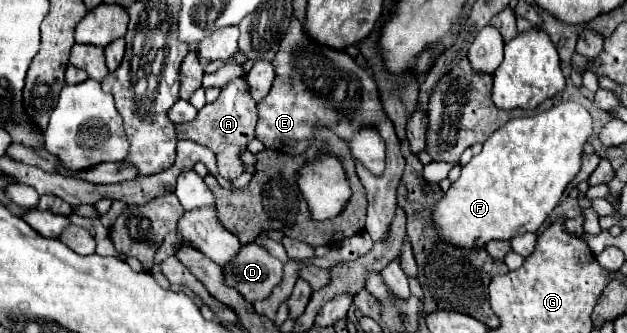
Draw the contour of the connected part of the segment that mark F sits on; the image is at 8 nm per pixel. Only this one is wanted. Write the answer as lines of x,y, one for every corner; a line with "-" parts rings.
562,102
546,112
530,118
512,118
506,126
496,130
484,150
462,166
462,174
452,182
450,190
434,206
434,224
440,232
440,240
456,248
486,248
492,240
510,242
514,236
536,232
548,214
556,208
564,188
578,174
582,164
582,146
592,132
592,116
576,102

